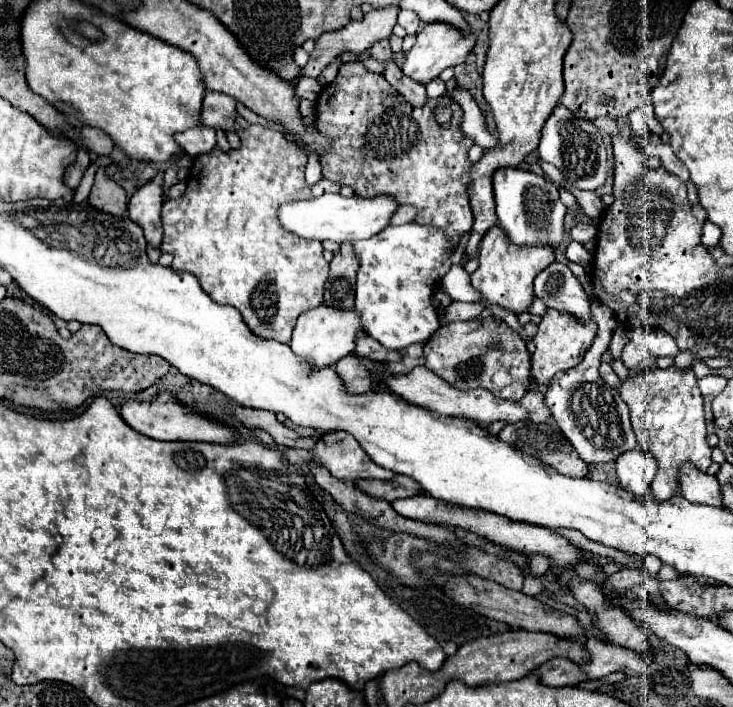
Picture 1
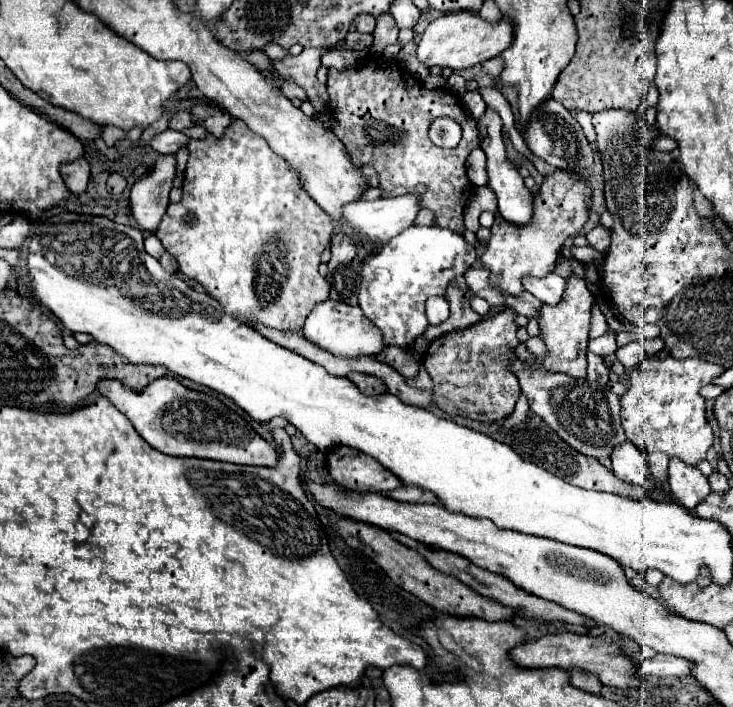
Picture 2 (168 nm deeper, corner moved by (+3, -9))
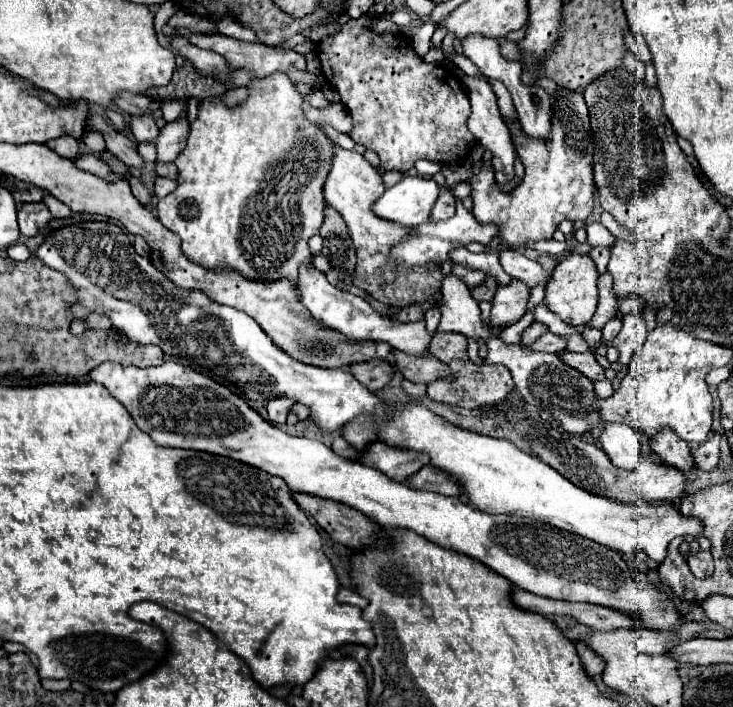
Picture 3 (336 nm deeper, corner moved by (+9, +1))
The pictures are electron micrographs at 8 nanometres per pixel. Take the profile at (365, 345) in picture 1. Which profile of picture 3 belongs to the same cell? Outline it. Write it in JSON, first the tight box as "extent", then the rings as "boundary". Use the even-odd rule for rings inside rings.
{"extent":[394,351,450,385],"boundary":[[[394,351],[394,361],[398,371],[412,383],[428,385],[436,379],[450,379],[450,369],[436,357],[412,357],[402,351]]]}

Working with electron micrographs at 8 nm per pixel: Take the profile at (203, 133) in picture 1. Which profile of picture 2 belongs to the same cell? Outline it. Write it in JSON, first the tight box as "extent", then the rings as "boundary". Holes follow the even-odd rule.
{"extent":[152,129,190,155],"boundary":[[[166,129],[158,135],[154,135],[152,139],[152,149],[162,153],[162,155],[174,155],[178,153],[182,147],[186,147],[190,143],[190,137],[184,135],[182,131],[174,131],[174,129]]]}

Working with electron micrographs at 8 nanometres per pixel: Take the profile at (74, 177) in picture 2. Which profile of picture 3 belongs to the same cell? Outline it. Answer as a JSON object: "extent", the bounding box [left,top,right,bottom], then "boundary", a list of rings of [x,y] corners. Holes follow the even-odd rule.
{"extent":[48,135,78,161],"boundary":[[[62,135],[60,139],[50,141],[48,147],[52,147],[60,157],[66,157],[72,161],[78,157],[78,141],[72,135]]]}

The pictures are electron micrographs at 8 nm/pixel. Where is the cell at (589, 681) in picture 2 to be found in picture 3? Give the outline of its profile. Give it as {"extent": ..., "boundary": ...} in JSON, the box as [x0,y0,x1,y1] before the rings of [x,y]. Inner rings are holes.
{"extent":[576,641,604,677],"boundary":[[[578,641],[576,643],[576,651],[578,651],[578,655],[580,655],[580,659],[582,659],[582,665],[584,665],[584,669],[586,669],[586,673],[590,675],[590,677],[594,677],[594,675],[600,675],[602,671],[604,671],[604,659],[594,651],[594,649],[590,649],[584,641]]]}

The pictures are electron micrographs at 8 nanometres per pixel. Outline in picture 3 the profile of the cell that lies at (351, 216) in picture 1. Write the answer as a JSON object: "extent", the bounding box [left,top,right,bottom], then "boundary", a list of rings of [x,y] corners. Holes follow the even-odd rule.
{"extent":[374,175,440,227],"boundary":[[[406,175],[400,183],[386,189],[386,193],[376,201],[374,213],[382,219],[416,227],[430,221],[430,211],[438,201],[440,185],[428,177]]]}

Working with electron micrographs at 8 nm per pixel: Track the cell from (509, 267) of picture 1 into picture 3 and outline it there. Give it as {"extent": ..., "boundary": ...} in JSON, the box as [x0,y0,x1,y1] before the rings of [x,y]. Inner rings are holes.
{"extent":[468,87,594,247],"boundary":[[[558,87],[556,95],[552,95],[552,107],[552,129],[550,137],[544,141],[526,137],[518,121],[508,123],[514,145],[522,151],[524,165],[524,177],[512,191],[500,191],[494,179],[492,163],[484,163],[480,171],[468,179],[474,199],[474,217],[480,223],[496,223],[500,227],[498,237],[506,243],[506,247],[526,247],[528,241],[552,239],[560,221],[584,221],[594,207],[594,143],[590,137],[590,119],[584,95]]]}

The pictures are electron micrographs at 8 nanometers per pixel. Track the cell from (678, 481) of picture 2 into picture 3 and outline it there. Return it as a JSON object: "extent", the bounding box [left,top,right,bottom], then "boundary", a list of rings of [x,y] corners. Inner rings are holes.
{"extent":[648,427,694,471],"boundary":[[[662,427],[654,437],[650,437],[648,445],[666,465],[674,465],[676,469],[682,471],[694,469],[688,443],[682,441],[672,427]]]}

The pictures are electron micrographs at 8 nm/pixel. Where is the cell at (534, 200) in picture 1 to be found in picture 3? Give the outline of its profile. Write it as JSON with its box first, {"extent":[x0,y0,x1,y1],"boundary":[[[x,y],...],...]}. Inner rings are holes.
{"extent":[464,75,516,179],"boundary":[[[478,75],[478,77],[464,77],[464,89],[470,97],[472,103],[472,113],[468,119],[468,129],[472,135],[480,141],[484,149],[490,149],[496,157],[502,159],[504,173],[508,179],[514,179],[514,159],[516,151],[512,145],[512,137],[508,131],[508,125],[504,123],[496,95],[492,87],[488,85],[488,79]]]}

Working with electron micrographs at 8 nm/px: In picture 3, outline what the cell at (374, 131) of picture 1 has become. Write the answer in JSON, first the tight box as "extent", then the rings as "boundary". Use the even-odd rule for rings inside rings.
{"extent":[318,17,476,173],"boundary":[[[370,17],[350,19],[342,29],[318,43],[318,59],[326,81],[340,93],[342,103],[348,107],[354,129],[350,137],[362,143],[366,149],[380,157],[382,169],[398,169],[402,173],[414,167],[418,159],[430,159],[434,163],[458,163],[470,155],[476,145],[474,135],[468,131],[466,121],[470,115],[470,101],[462,89],[460,79],[442,65],[426,63],[410,45],[406,35],[400,33],[376,33],[370,29]]]}

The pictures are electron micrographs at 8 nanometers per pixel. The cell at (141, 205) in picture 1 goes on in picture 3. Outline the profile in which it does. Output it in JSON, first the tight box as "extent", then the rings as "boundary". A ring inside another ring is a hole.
{"extent":[156,109,190,163],"boundary":[[[184,109],[176,121],[160,129],[160,135],[156,139],[158,159],[162,159],[164,163],[174,161],[174,157],[184,149],[188,133],[190,133],[190,123],[188,123],[188,111]]]}

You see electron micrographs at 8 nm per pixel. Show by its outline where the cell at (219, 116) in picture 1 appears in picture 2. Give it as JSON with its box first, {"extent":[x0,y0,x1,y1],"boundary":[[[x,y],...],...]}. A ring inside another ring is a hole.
{"extent":[170,109,196,131],"boundary":[[[188,109],[176,111],[170,119],[170,129],[176,129],[176,131],[184,131],[186,127],[192,127],[192,125],[196,125],[196,121],[192,119],[192,113]]]}

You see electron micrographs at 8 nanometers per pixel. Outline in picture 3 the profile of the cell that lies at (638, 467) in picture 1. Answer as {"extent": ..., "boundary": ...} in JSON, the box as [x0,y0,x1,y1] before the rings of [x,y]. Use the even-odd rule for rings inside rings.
{"extent":[600,423,640,469],"boundary":[[[606,423],[600,435],[602,449],[612,459],[614,465],[622,469],[638,467],[638,451],[640,451],[640,435],[626,423]]]}

